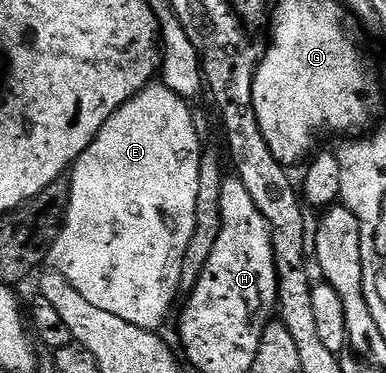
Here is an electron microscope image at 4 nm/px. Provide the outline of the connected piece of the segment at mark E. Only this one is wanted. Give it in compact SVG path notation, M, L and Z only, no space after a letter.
M153 83L147 86L134 99L124 104L115 115L105 123L102 131L86 147L86 151L79 157L70 173L72 194L68 200L68 216L64 219L58 239L54 243L50 254L51 260L56 260L55 268L68 280L76 291L81 292L86 300L94 303L101 311L110 311L110 315L118 315L118 319L126 319L126 323L134 323L134 327L159 330L160 324L168 317L172 304L176 301L176 293L181 292L180 280L186 247L190 247L190 235L194 235L196 226L196 212L200 206L200 133L196 130L196 121L183 101L181 94L174 89L167 89L162 83Z

